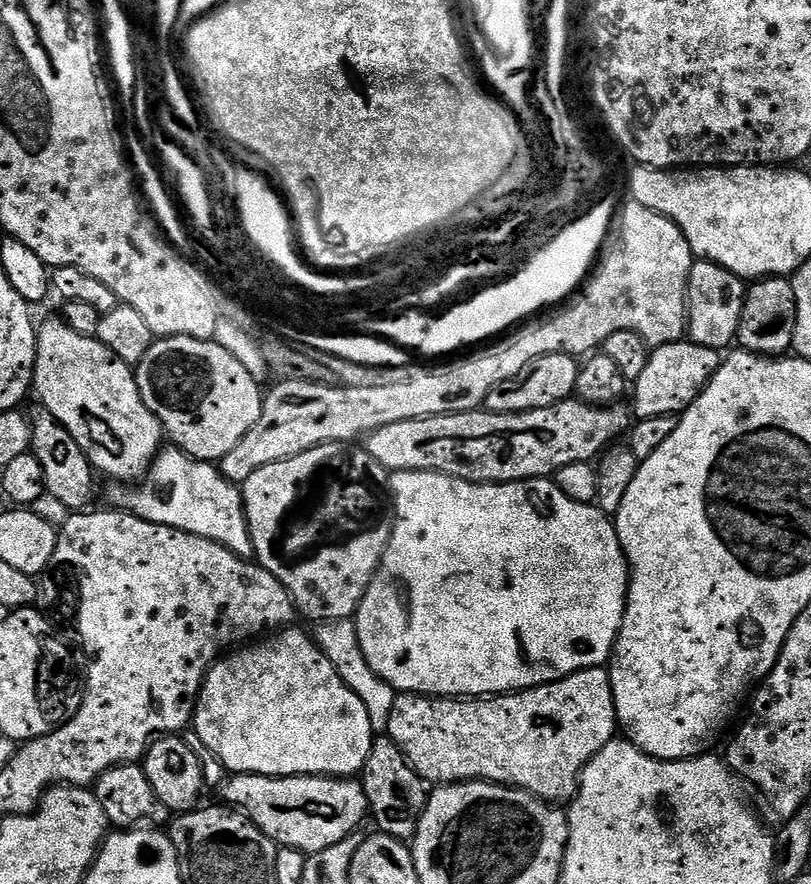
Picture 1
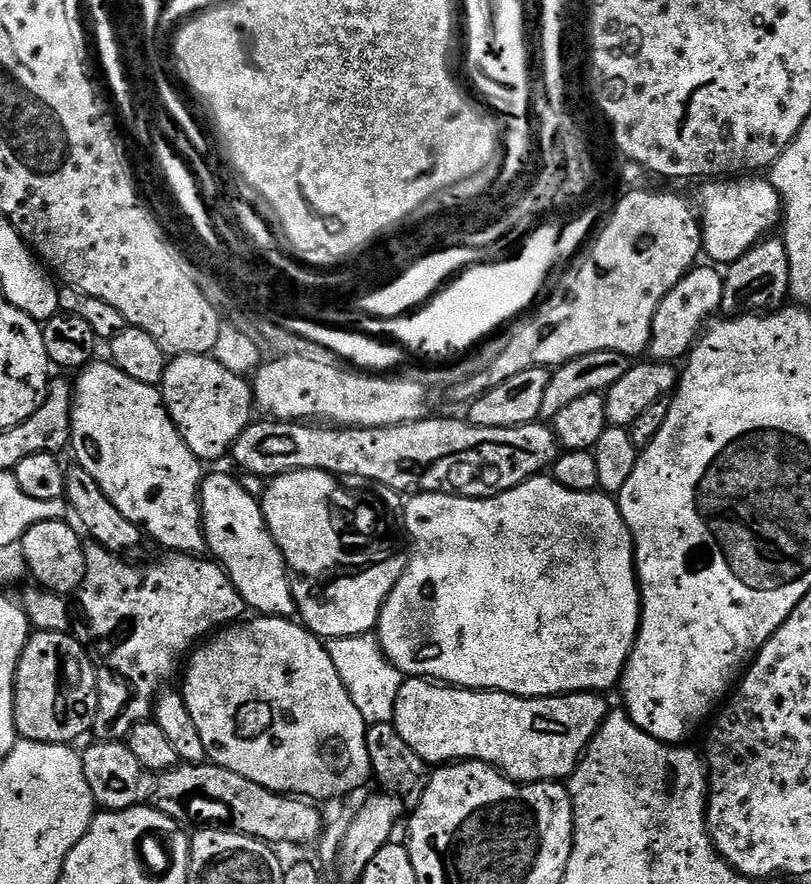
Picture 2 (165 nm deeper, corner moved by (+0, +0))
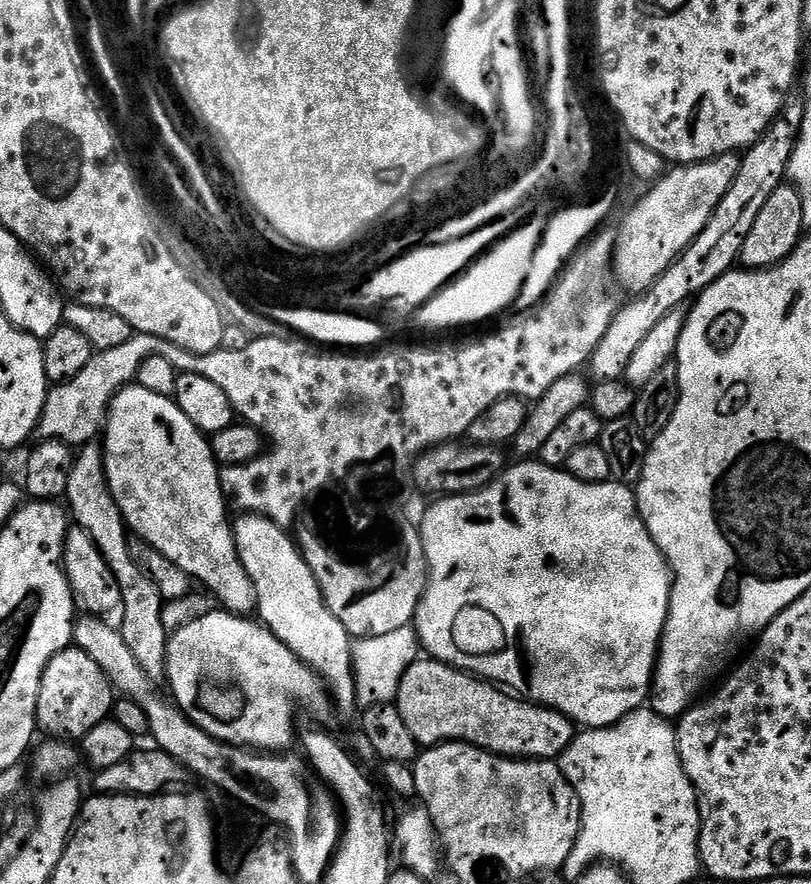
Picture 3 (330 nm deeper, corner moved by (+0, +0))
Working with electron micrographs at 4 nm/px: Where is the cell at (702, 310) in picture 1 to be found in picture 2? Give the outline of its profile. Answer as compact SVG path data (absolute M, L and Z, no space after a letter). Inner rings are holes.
M693 266L683 278L662 298L652 323L652 337L647 355L656 362L683 361L696 346L712 315L724 307L724 272L719 267L700 268ZM709 319L709 320L708 320ZM708 320L708 321L707 321ZM705 323L705 324L704 324Z

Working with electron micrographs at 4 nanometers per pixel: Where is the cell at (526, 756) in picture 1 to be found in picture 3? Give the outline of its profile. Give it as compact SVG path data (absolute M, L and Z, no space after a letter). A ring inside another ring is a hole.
M431 658L415 660L410 670L406 670L402 686L398 686L395 706L420 746L459 742L473 744L495 756L510 756L517 760L556 760L568 749L574 735L572 721L553 708L545 708L543 704L534 704L509 694L503 687Z

